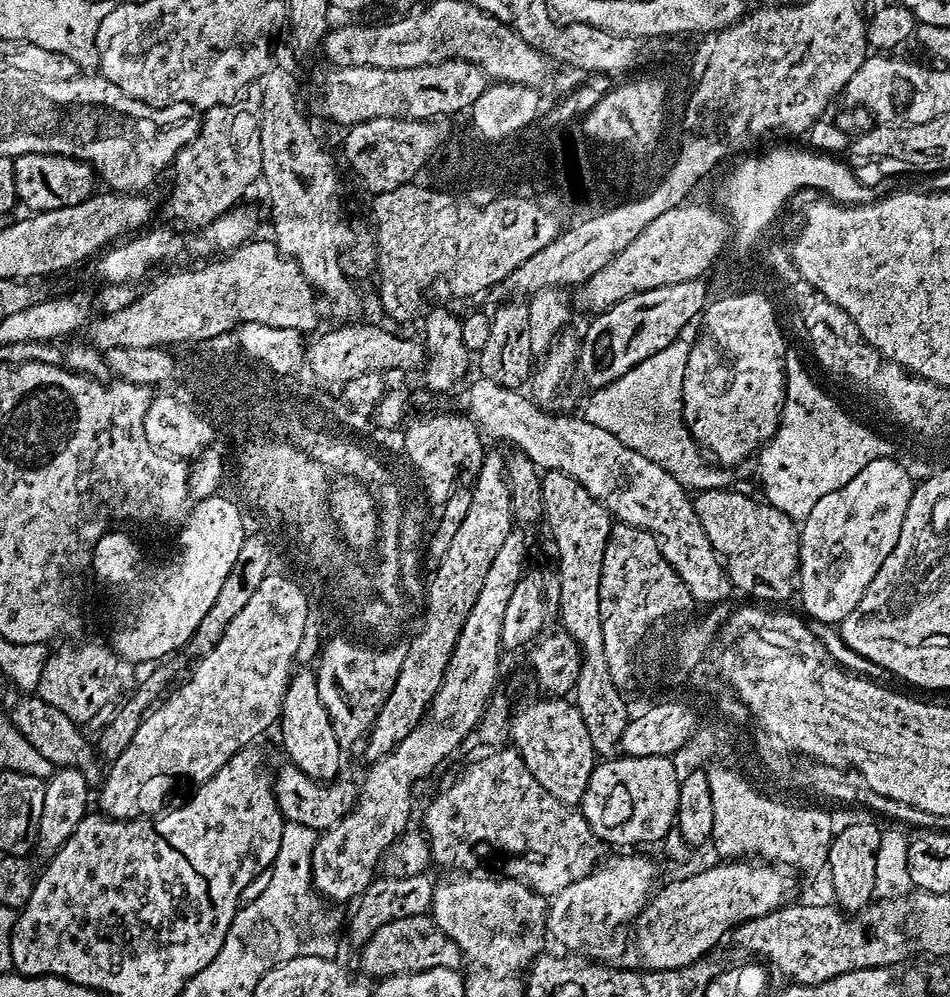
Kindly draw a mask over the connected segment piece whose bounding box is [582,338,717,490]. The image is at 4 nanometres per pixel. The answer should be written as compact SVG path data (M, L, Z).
M681 338L674 341L666 350L658 350L658 354L650 354L638 366L626 370L620 378L610 382L606 386L595 389L591 393L592 397L584 404L582 415L586 422L594 422L594 426L602 426L602 430L610 430L622 446L630 446L630 450L638 450L650 462L658 462L680 483L683 488L689 490L703 490L713 487L717 469L708 468L709 461L702 455L702 449L684 424L684 399L682 390L684 389L684 375L686 374L686 362L692 349L691 343L687 339Z

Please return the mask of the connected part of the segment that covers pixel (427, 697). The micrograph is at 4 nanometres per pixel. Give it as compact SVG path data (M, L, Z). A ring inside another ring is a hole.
M492 450L485 451L484 461L475 469L474 476L476 484L471 485L473 497L470 510L428 580L428 597L424 600L420 629L406 643L402 670L398 670L394 690L390 690L386 702L382 702L376 723L363 741L365 761L381 760L424 719L434 694L444 681L450 654L454 654L458 634L462 634L462 622L466 622L474 601L478 599L478 590L482 590L482 582L486 582L486 570L490 570L494 554L498 554L502 542L506 542L506 534L514 531L512 495L508 489L505 457L500 457Z

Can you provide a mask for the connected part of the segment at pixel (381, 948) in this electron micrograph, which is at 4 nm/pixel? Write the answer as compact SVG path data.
M426 914L398 918L380 926L369 941L361 945L359 952L361 968L376 980L434 968L458 970L463 965L463 956L457 944Z

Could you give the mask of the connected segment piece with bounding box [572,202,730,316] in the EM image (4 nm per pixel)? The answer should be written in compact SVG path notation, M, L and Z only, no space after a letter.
M692 203L671 208L650 222L606 267L598 270L585 284L577 285L572 294L573 305L597 316L635 293L707 275L727 245L730 226L719 209Z

